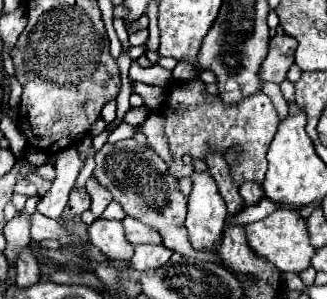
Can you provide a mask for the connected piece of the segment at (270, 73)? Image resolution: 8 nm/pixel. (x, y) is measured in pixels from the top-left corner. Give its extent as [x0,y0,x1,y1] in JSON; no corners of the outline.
[260,34,296,84]

